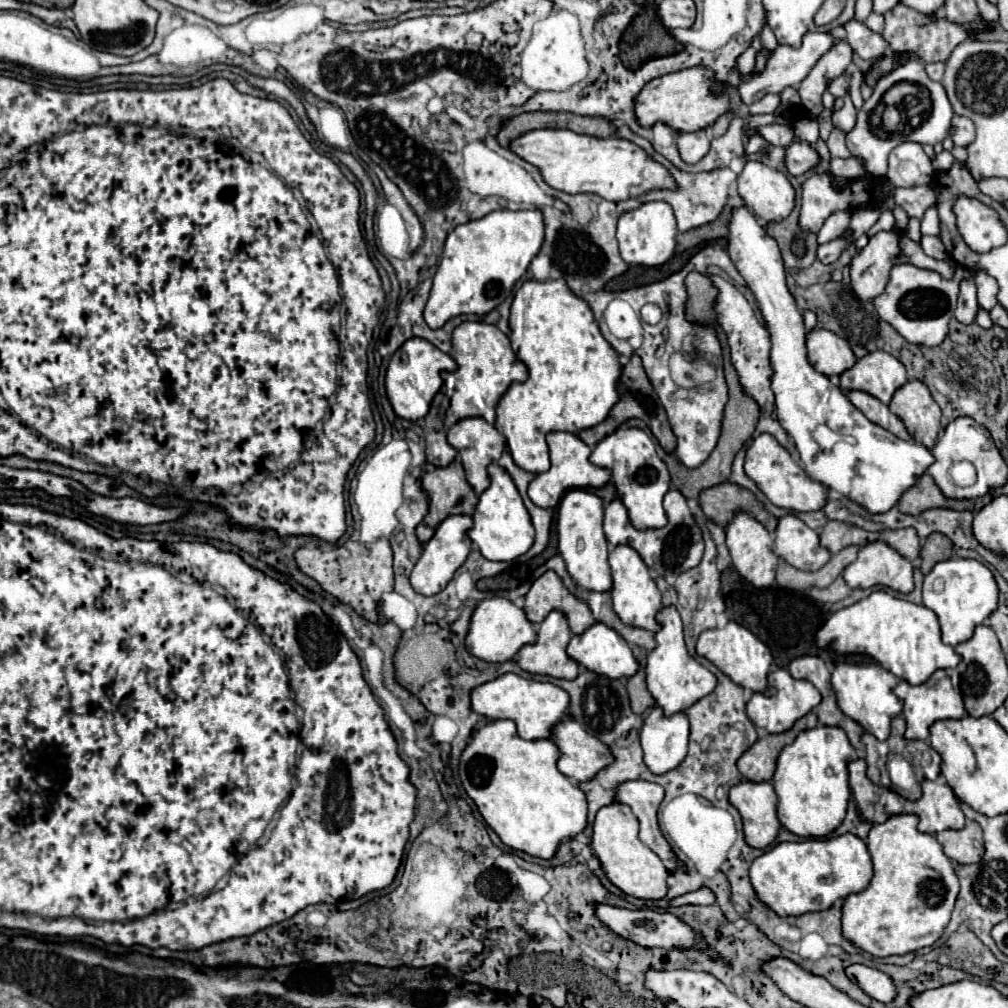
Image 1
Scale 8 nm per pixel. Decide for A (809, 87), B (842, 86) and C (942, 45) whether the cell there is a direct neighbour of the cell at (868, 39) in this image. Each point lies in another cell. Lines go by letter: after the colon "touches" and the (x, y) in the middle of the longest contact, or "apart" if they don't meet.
A: touches (849, 45)
B: apart
C: touches (886, 41)

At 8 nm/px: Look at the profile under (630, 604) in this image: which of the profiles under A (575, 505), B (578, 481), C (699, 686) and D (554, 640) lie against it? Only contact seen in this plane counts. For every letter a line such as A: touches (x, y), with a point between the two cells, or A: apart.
A: touches (609, 568)
B: apart
C: touches (657, 621)
D: apart

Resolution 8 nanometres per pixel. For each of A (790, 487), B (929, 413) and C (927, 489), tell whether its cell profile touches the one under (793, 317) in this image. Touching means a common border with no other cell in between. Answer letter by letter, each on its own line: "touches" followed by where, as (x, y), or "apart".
A: touches (812, 478)
B: touches (920, 443)
C: touches (908, 488)

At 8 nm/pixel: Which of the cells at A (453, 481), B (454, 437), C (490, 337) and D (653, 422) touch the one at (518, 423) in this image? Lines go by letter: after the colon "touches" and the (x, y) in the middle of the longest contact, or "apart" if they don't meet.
A: apart
B: touches (501, 434)
C: touches (514, 382)
D: touches (610, 408)

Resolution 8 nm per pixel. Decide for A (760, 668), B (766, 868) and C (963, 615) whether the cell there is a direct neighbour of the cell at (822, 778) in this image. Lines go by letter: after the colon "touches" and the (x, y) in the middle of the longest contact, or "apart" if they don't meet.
A: apart
B: touches (817, 837)
C: apart

